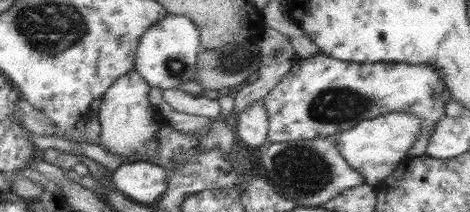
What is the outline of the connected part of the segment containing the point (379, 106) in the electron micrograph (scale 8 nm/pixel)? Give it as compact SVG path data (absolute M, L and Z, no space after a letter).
M317 53L309 59L297 59L289 73L261 99L263 107L267 111L269 131L267 131L267 143L283 143L283 141L309 141L309 139L335 139L345 129L351 129L353 125L375 119L387 113L405 111L419 119L419 135L411 149L407 151L407 157L421 157L425 155L425 147L429 145L429 137L433 133L433 125L437 119L445 115L445 105L451 101L451 93L445 87L445 81L441 73L435 67L429 65L385 65L385 63L351 63L351 61L339 61L327 55Z

